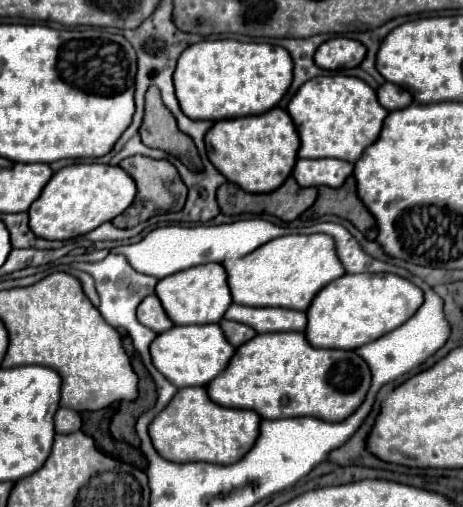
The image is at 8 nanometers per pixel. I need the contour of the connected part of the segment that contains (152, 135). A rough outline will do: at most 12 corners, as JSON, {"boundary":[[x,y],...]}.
{"boundary":[[157,87],[145,95],[139,133],[147,147],[203,171],[193,139],[179,131]]}

